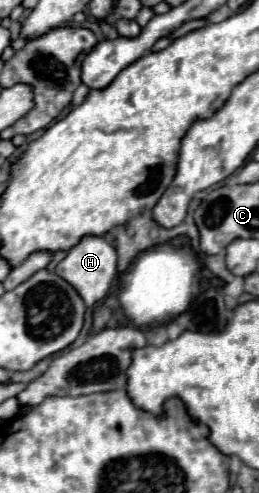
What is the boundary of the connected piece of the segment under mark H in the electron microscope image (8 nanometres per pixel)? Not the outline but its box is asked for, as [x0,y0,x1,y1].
[56,237,118,307]

